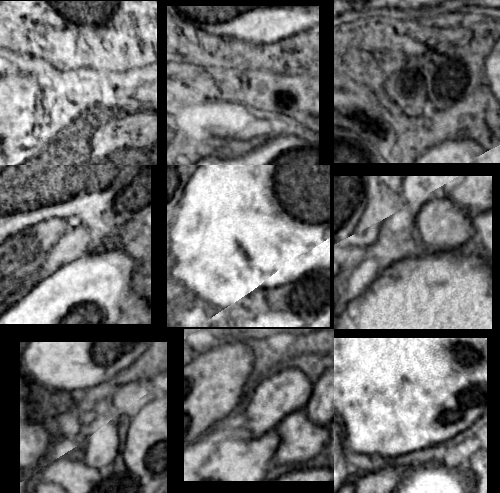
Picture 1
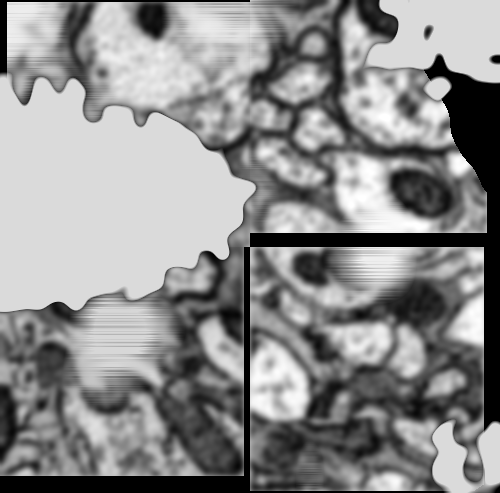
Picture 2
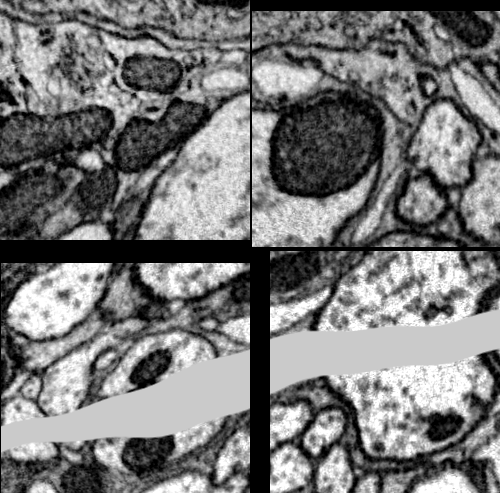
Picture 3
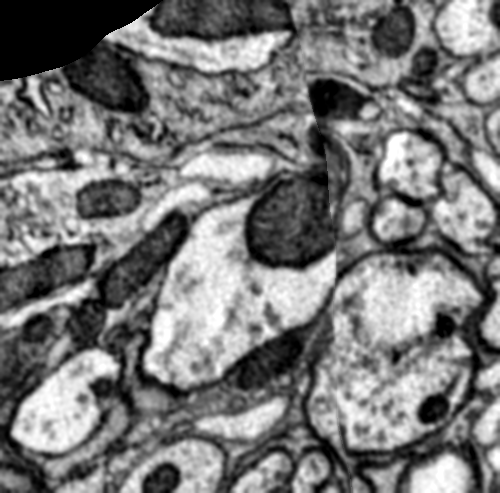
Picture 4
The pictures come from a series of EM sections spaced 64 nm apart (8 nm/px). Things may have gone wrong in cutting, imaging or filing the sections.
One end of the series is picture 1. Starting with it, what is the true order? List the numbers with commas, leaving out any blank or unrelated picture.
1, 2, 4, 3

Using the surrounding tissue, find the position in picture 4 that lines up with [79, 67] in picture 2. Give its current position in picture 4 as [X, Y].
[417, 243]

